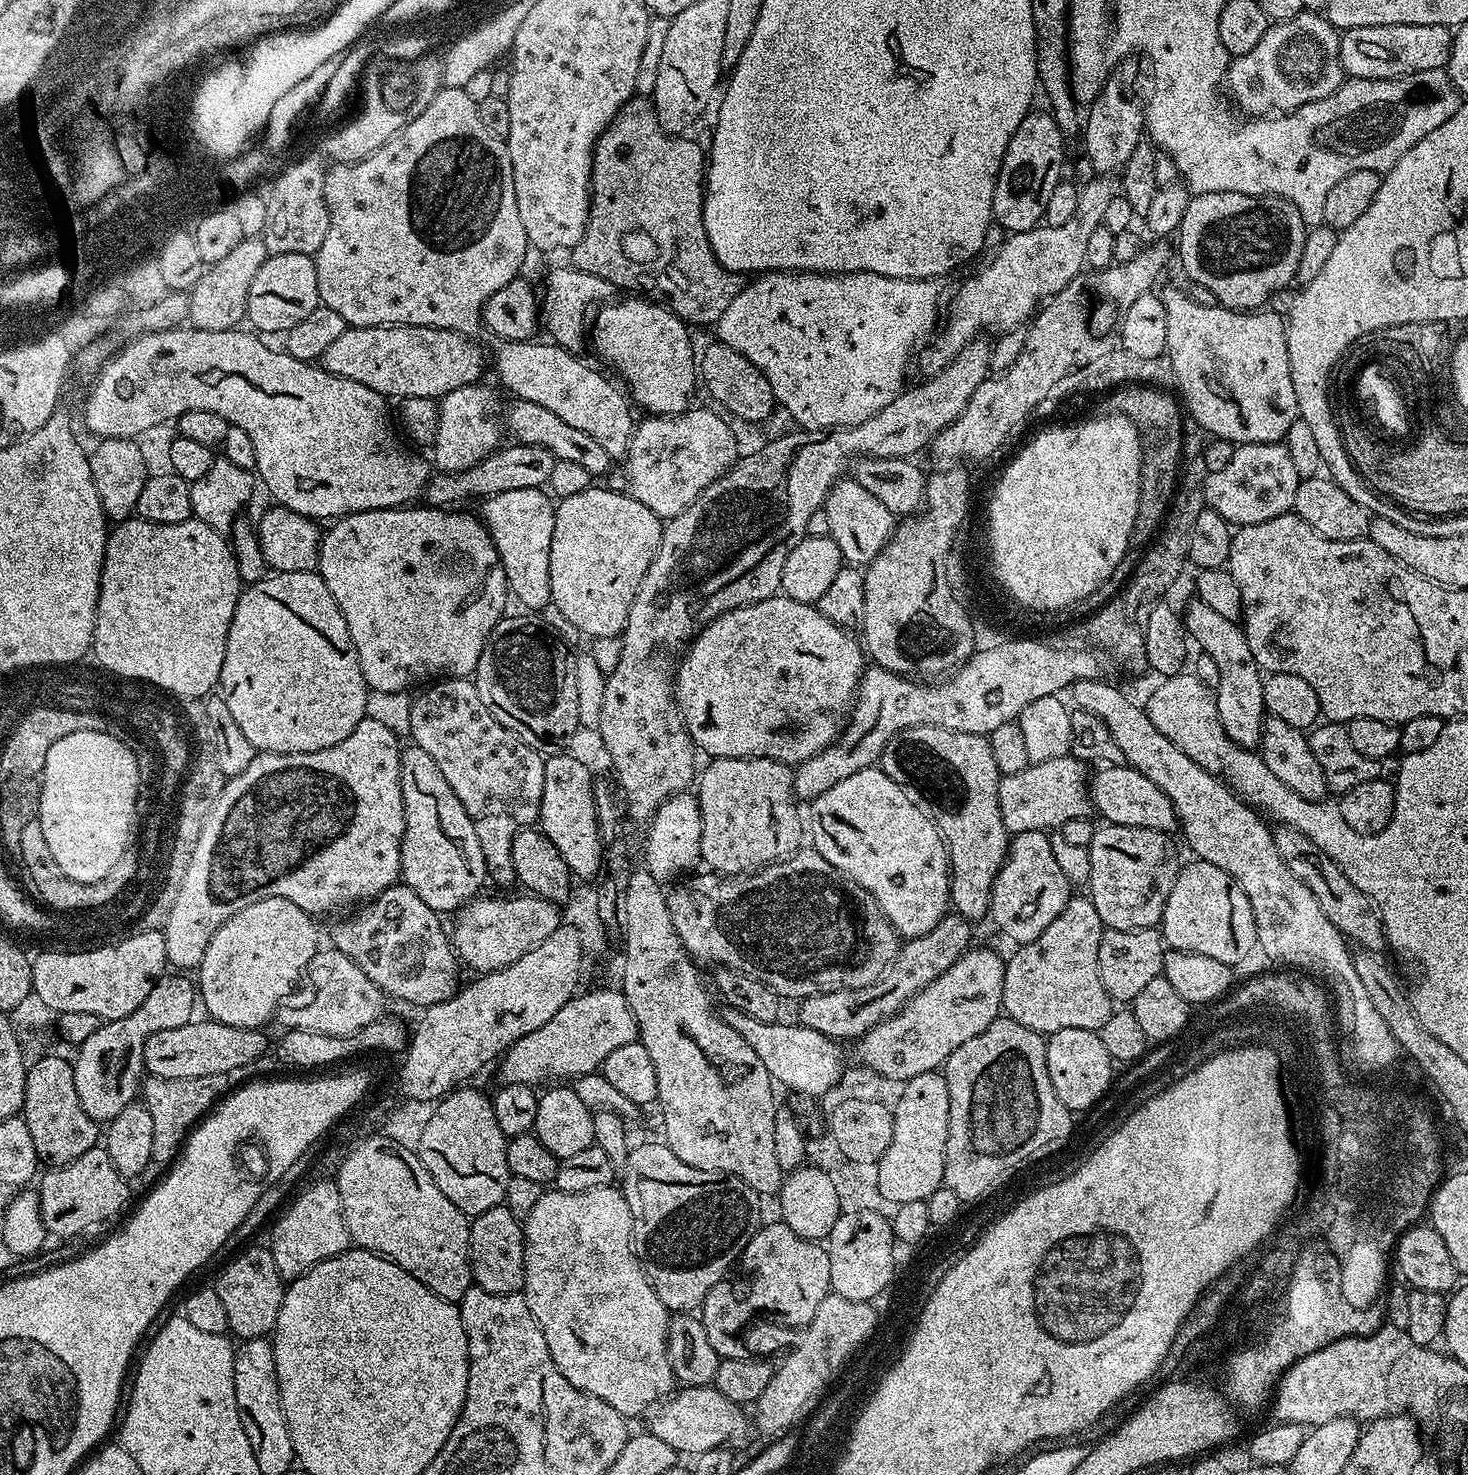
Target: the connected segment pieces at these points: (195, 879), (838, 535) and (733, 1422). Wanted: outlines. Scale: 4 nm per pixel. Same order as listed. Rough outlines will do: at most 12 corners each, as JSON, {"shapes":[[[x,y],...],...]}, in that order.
{"shapes":[[[198,834],[162,929],[169,965],[199,969],[214,924],[214,852]],[[854,478],[822,509],[849,565],[867,566],[892,536],[894,517]],[[714,1386],[681,1387],[651,1413],[676,1453],[742,1443],[745,1409]]]}

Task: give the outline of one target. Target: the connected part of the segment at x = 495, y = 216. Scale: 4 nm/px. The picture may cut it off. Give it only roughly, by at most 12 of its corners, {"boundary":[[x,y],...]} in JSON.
{"boundary":[[463,88],[324,173],[345,325],[475,337],[530,252]]}

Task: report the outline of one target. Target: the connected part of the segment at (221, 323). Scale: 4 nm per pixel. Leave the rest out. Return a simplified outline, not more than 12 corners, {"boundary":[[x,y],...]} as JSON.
{"boundary":[[245,238],[205,267],[188,292],[188,320],[232,330],[248,311],[250,282],[268,260]]}

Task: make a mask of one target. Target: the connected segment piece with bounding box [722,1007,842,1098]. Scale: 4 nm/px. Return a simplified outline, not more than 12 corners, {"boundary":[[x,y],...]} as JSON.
{"boundary":[[722,1015],[789,1093],[841,1083],[841,1045],[799,1022]]}

